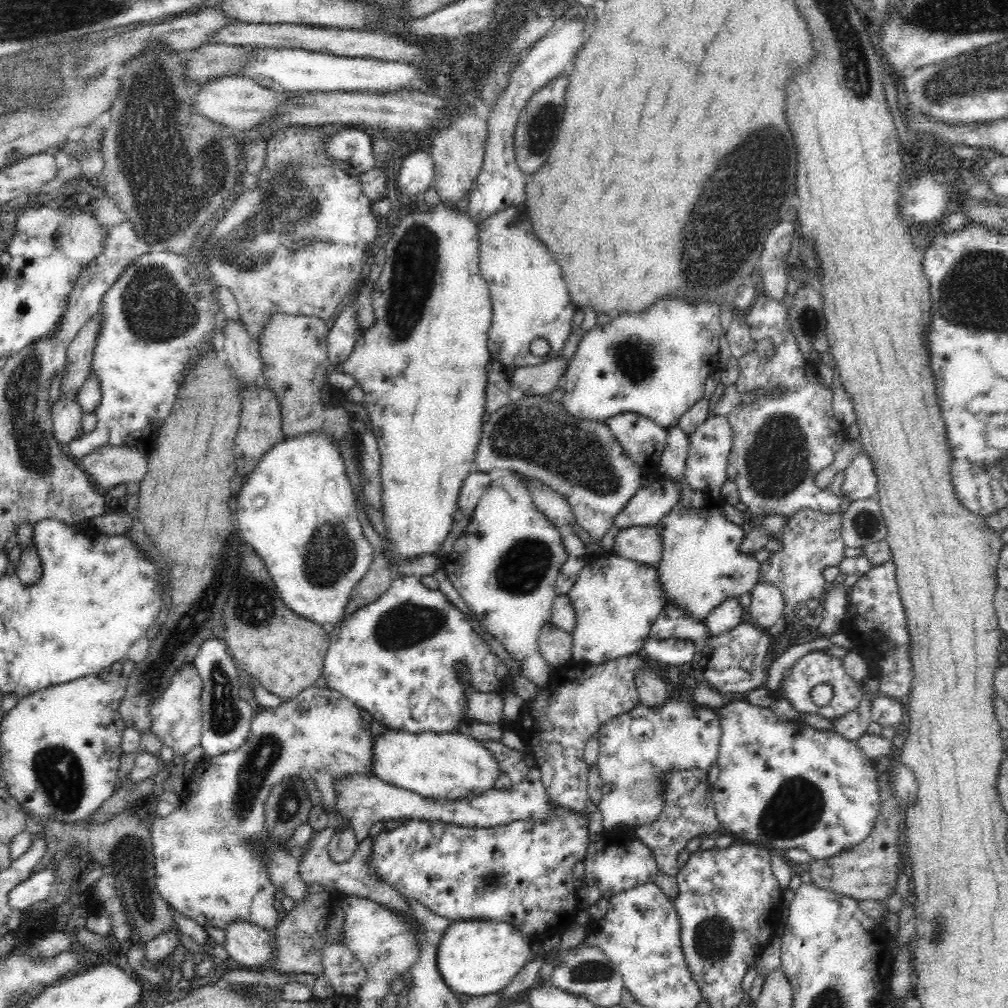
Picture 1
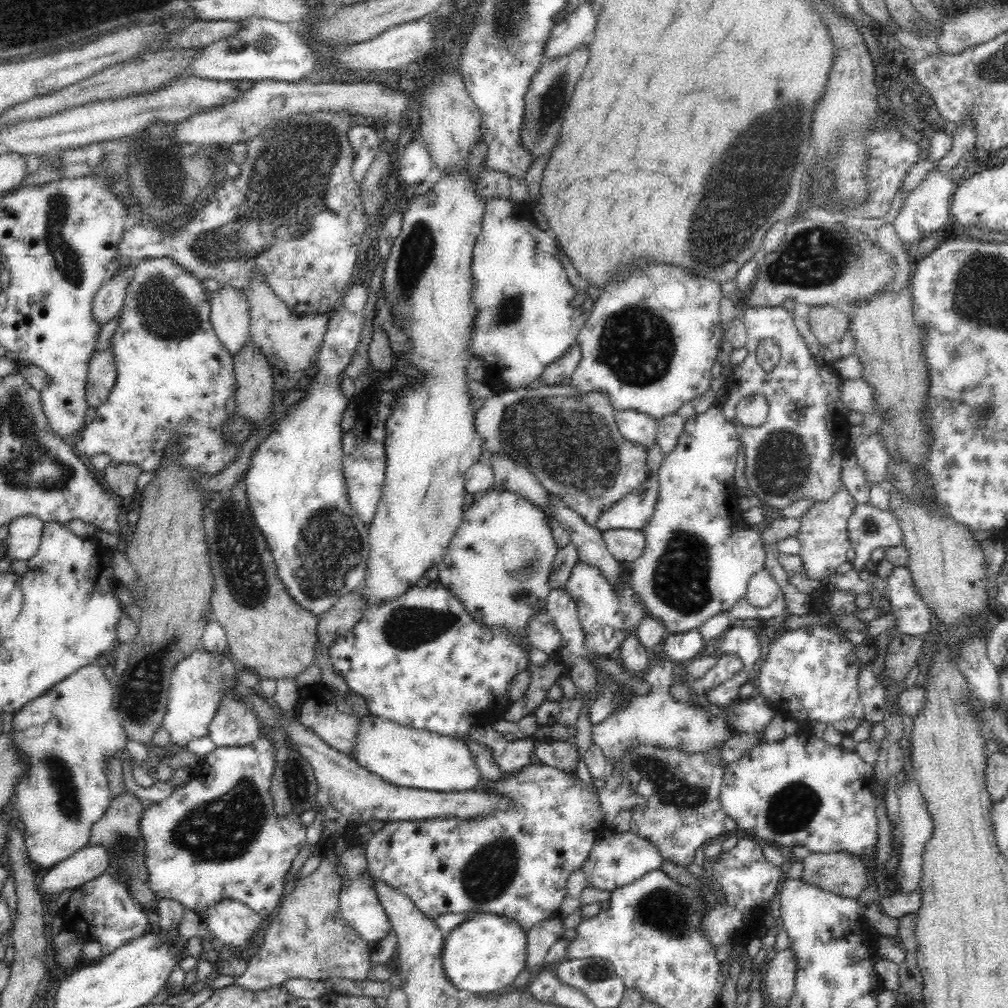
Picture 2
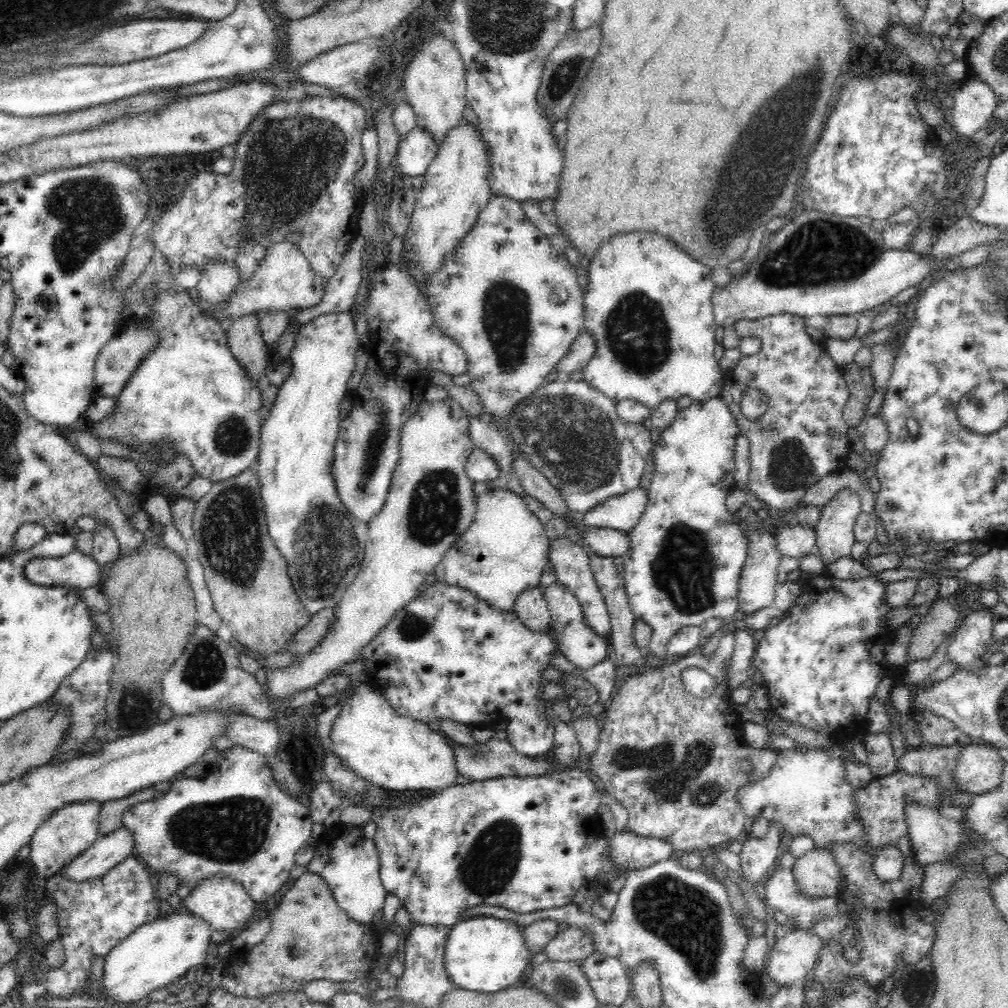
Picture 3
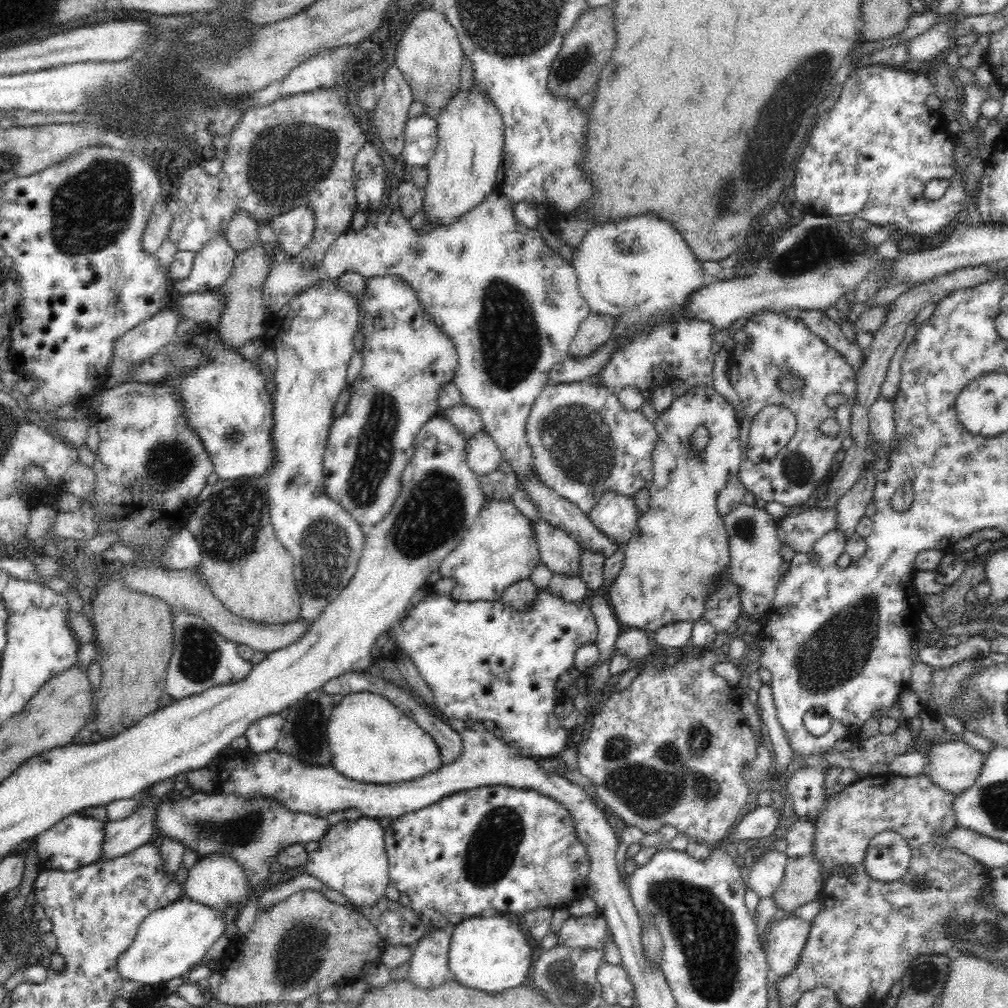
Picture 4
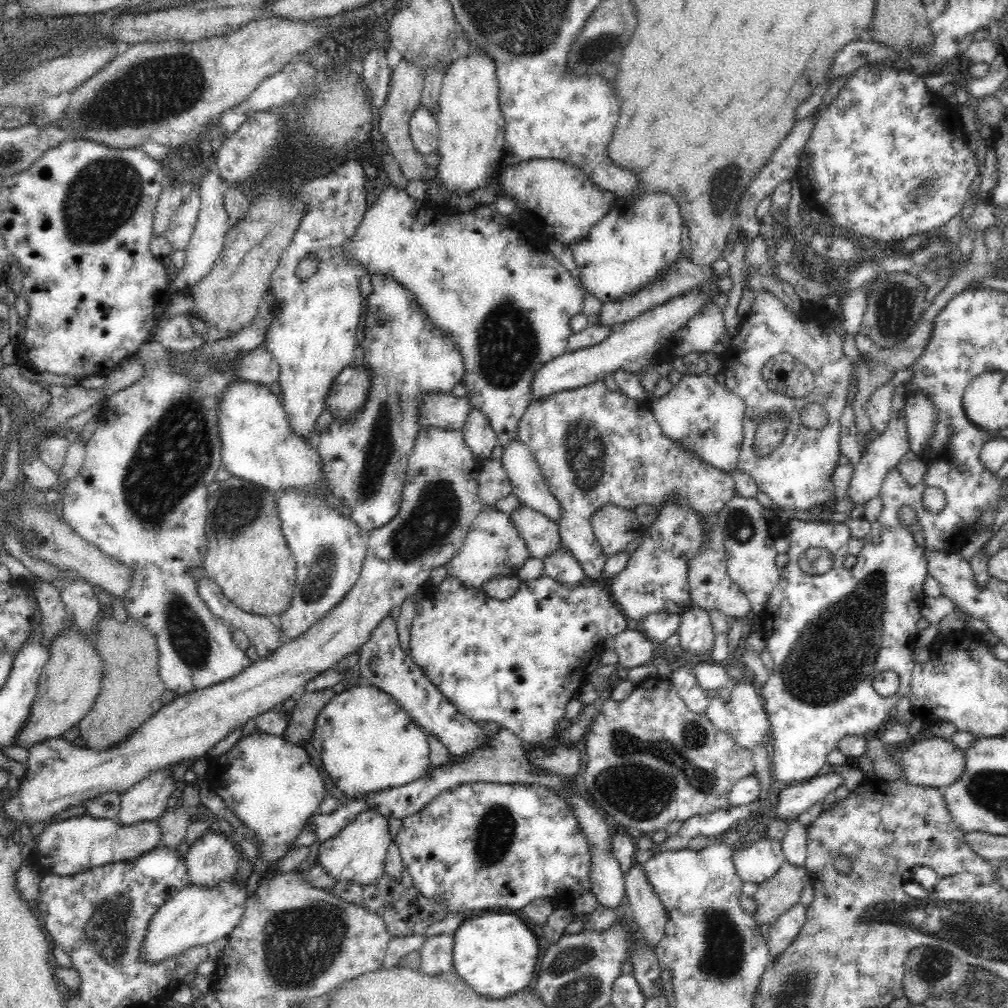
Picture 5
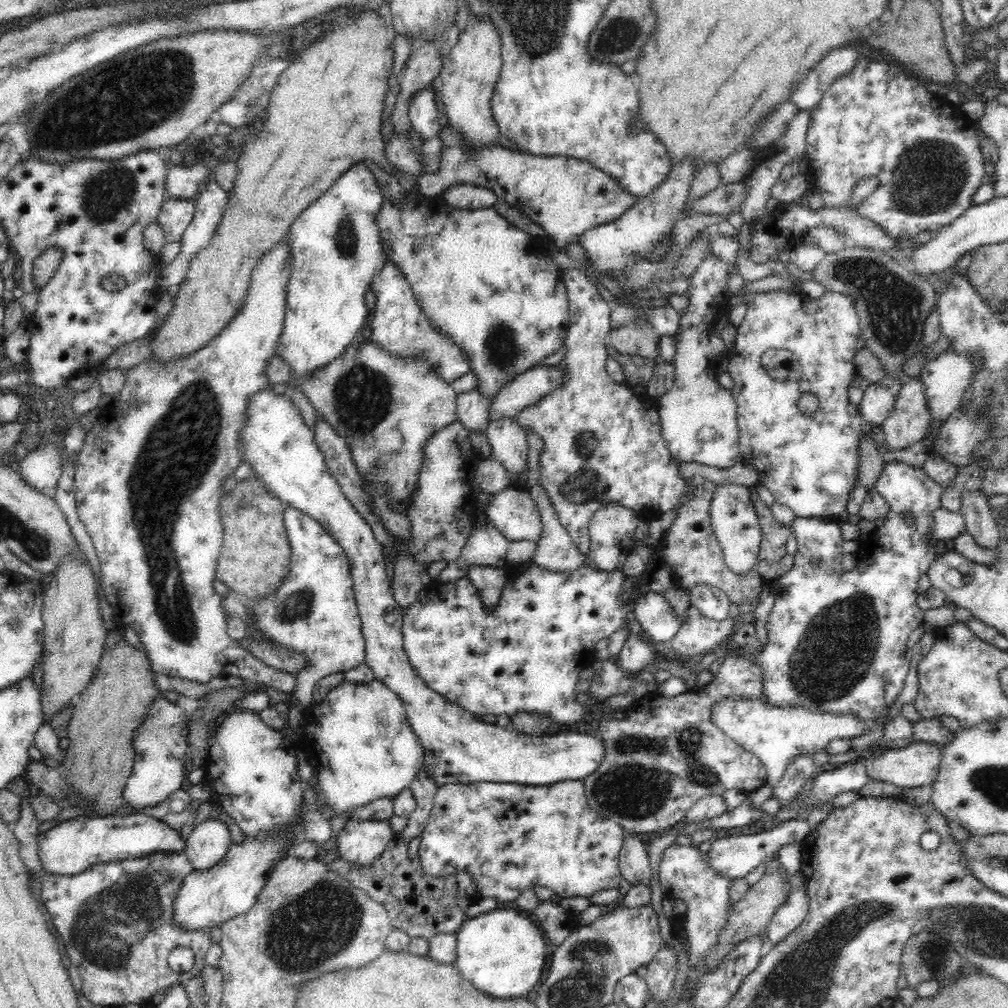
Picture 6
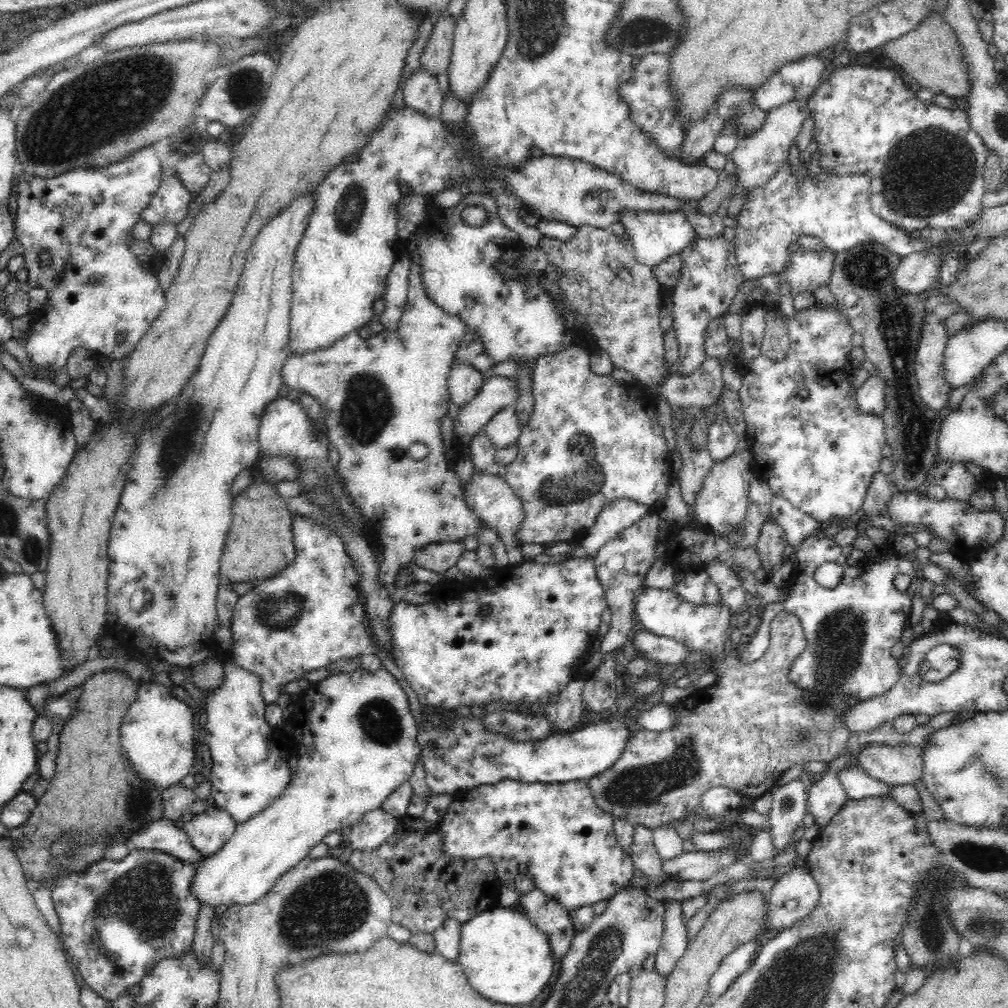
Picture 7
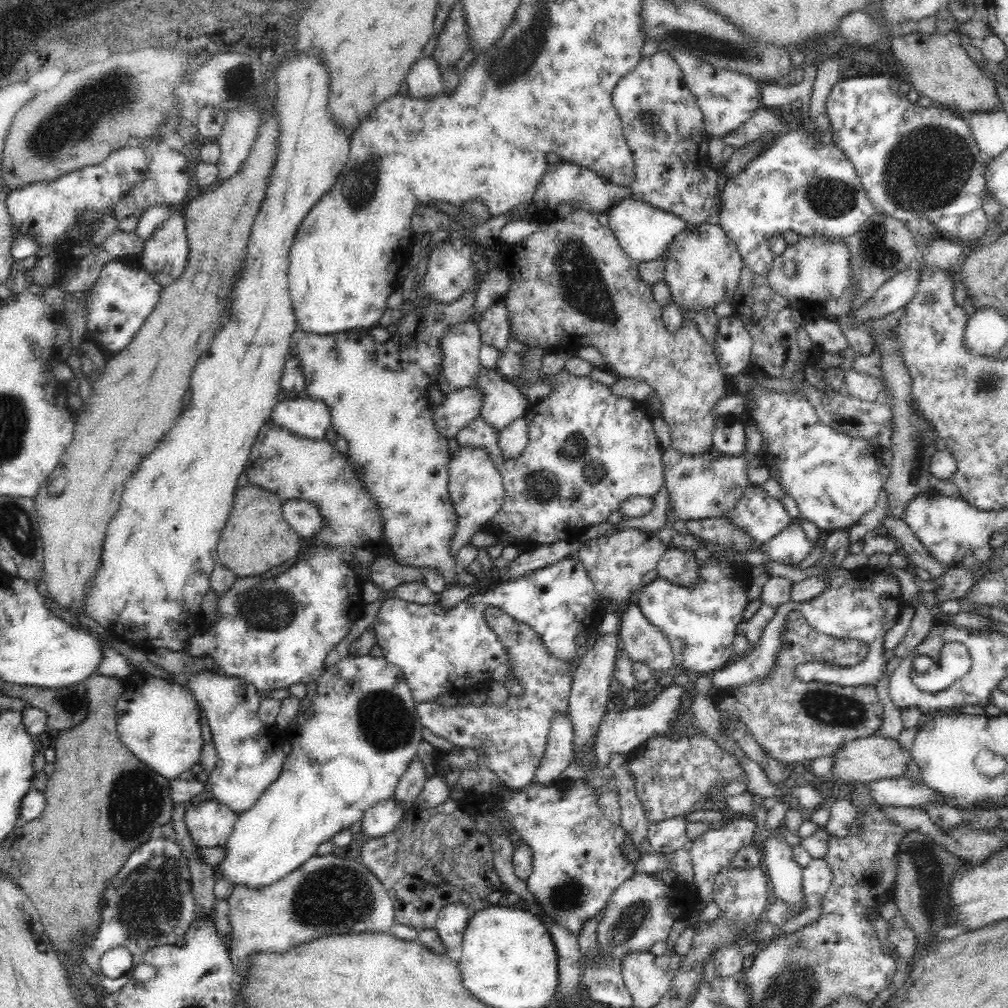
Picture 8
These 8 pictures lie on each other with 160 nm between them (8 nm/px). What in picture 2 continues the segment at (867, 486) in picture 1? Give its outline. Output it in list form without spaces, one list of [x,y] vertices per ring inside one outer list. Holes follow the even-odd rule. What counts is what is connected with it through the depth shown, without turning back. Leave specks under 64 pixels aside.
[[[873,432],[868,440],[859,443],[851,453],[856,455],[858,468],[864,473],[870,488],[878,484],[885,485],[889,469],[888,453],[876,433]]]

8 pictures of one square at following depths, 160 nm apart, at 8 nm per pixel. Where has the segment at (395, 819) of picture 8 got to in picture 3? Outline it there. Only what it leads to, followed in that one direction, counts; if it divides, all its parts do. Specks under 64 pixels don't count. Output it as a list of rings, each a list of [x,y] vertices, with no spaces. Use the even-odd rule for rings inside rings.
[[[337,824],[314,845],[315,855],[307,864],[310,873],[319,874],[331,888],[340,909],[354,922],[366,928],[382,928],[386,891],[380,880],[378,851],[372,839],[365,839],[362,827]]]

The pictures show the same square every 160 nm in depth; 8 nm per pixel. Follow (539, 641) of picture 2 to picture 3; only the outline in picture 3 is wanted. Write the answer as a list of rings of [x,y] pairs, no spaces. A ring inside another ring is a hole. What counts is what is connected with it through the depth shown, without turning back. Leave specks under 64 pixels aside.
[[[542,588],[528,589],[520,594],[515,600],[513,612],[524,627],[532,632],[549,633],[552,631],[552,617]]]

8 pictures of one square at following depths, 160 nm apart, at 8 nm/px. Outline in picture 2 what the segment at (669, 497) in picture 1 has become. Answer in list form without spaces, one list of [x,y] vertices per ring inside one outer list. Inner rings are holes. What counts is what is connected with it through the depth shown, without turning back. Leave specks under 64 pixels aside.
[[[650,474],[636,490],[624,496],[600,515],[597,529],[605,533],[616,529],[644,528],[654,514],[658,495],[658,477],[656,474]]]

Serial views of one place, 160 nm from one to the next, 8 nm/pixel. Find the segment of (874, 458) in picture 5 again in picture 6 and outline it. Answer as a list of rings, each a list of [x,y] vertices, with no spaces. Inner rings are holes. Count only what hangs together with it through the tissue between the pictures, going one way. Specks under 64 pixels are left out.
[[[918,377],[905,379],[895,392],[895,404],[881,428],[884,430],[884,446],[880,454],[907,450],[922,441],[928,431],[930,415],[924,403],[924,389]]]

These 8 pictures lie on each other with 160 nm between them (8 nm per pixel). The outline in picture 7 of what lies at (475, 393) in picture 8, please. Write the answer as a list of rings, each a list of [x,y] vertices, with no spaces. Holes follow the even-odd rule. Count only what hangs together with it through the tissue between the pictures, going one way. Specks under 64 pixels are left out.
[[[494,375],[484,381],[481,391],[469,402],[469,405],[461,408],[458,418],[454,420],[454,428],[456,438],[459,444],[470,446],[474,436],[484,430],[485,426],[490,422],[496,413],[499,413],[503,408],[517,403],[519,399],[519,388],[517,388],[517,380],[515,377],[504,377]]]

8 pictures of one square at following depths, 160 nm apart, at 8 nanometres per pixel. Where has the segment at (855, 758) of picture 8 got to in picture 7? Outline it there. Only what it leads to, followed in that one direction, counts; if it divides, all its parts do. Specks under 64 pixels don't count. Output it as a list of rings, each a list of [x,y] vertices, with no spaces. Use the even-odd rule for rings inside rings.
[[[871,743],[863,746],[857,754],[854,754],[864,773],[882,782],[884,785],[915,785],[920,780],[924,782],[923,747],[912,745],[896,745]]]

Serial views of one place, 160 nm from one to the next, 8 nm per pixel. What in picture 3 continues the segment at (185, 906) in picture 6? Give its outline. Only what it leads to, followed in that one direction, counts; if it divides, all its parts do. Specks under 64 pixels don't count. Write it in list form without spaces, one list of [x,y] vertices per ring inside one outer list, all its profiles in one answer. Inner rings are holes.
[[[174,913],[164,920],[139,926],[104,956],[98,992],[104,995],[103,1000],[110,998],[110,1004],[118,1006],[130,1005],[148,997],[154,990],[177,981],[188,968],[204,966],[212,931],[208,923],[191,913]]]

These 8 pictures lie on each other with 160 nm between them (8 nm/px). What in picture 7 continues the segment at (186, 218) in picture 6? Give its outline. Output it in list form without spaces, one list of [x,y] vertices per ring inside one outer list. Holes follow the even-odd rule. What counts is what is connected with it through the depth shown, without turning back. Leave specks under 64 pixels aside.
[[[169,172],[152,198],[152,204],[143,210],[141,219],[153,228],[164,224],[180,226],[186,220],[194,201],[195,194],[183,186],[174,172]]]

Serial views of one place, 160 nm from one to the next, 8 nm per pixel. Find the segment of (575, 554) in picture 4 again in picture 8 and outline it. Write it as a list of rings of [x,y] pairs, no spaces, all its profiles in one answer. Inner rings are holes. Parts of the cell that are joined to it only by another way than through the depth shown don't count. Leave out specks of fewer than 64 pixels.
[[[463,448],[449,464],[448,491],[451,496],[459,524],[452,542],[450,542],[450,555],[455,558],[457,552],[468,545],[468,541],[482,526],[486,526],[501,509],[507,496],[500,471],[488,457],[484,449]]]

